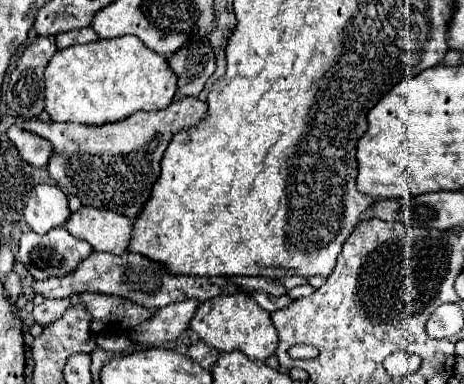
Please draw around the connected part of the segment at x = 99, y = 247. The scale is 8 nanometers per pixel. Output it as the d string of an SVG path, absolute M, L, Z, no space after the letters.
M81 207L79 211L71 213L65 229L77 239L87 241L95 252L121 255L127 251L133 223L115 211Z

